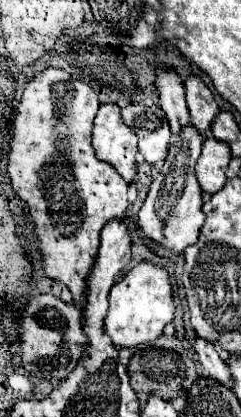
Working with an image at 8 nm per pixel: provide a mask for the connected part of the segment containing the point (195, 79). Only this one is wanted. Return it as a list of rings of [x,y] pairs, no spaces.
[[[190,75],[186,79],[186,103],[190,109],[190,123],[204,135],[204,131],[212,125],[212,119],[218,115],[220,107],[214,101],[210,87],[198,75]]]

